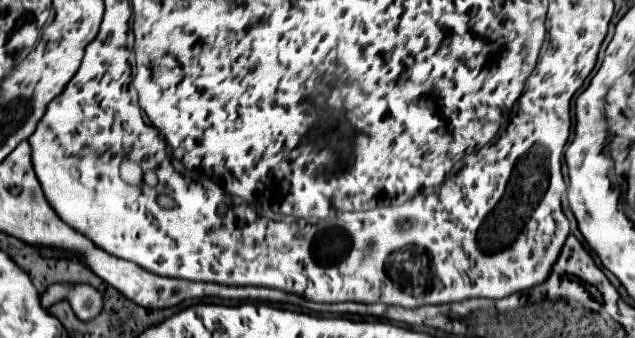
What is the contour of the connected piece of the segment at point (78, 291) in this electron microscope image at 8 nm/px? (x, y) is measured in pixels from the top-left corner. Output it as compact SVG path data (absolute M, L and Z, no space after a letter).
M75 283L75 285L51 285L43 295L41 295L41 303L43 307L49 307L53 303L59 301L67 301L75 315L83 321L87 321L89 317L97 317L103 311L103 295L101 291L97 291L93 285L87 283Z

